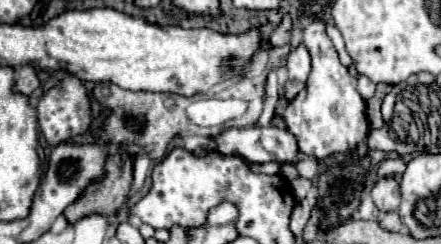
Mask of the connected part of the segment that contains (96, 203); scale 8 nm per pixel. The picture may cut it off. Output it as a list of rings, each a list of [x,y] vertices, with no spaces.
[[[110,154],[106,170],[108,174],[104,182],[90,184],[76,204],[70,204],[64,210],[68,224],[76,224],[78,218],[86,218],[90,214],[114,216],[122,208],[132,184],[132,160],[126,154]]]

